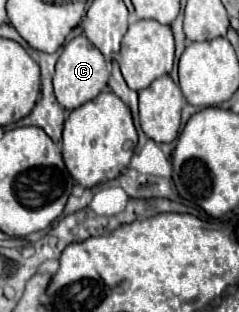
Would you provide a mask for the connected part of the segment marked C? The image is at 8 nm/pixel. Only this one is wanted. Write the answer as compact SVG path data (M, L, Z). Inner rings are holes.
M78 35L64 45L62 55L56 63L56 73L54 73L56 99L64 109L72 111L72 109L84 105L86 101L94 99L108 85L108 77L110 77L110 69L106 65L106 59L102 57L102 53L84 35Z

